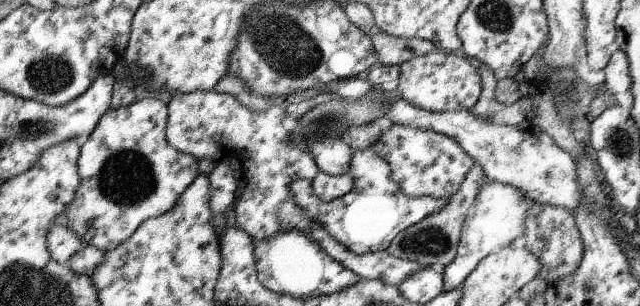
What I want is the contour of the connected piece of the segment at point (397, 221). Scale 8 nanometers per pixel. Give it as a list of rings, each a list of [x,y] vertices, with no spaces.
[[[370,148],[359,149],[350,164],[352,189],[331,202],[321,202],[312,194],[311,180],[293,177],[289,186],[296,205],[318,225],[321,225],[341,246],[353,254],[364,255],[387,251],[393,238],[405,228],[417,224],[426,216],[439,212],[448,199],[435,197],[408,197],[401,192],[399,185],[391,177],[388,162],[379,158]]]

